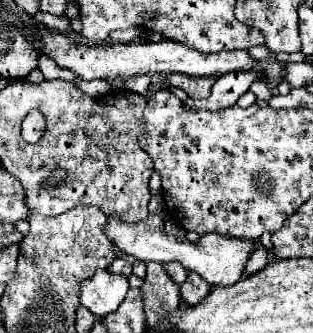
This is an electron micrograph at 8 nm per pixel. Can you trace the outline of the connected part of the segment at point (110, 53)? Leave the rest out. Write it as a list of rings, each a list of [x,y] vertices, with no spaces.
[[[42,32],[42,52],[50,56],[58,66],[68,68],[76,72],[84,80],[112,80],[112,78],[132,78],[138,74],[170,74],[170,72],[180,72],[180,74],[198,74],[198,76],[208,76],[208,74],[228,74],[234,70],[250,70],[256,68],[256,62],[248,56],[244,50],[234,50],[234,52],[216,52],[216,54],[200,54],[194,48],[184,46],[182,42],[174,40],[162,40],[162,42],[144,42],[144,44],[96,44],[96,46],[86,46],[86,44],[76,44],[72,38],[64,34],[50,34]]]

